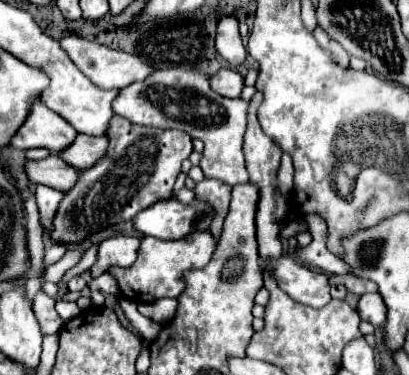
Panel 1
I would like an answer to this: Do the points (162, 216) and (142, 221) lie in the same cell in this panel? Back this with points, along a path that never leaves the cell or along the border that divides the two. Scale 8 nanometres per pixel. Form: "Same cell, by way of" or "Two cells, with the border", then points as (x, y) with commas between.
Same cell, by way of (152, 221)

